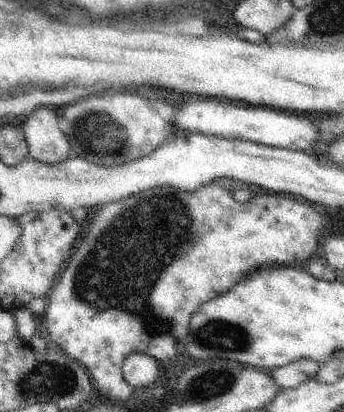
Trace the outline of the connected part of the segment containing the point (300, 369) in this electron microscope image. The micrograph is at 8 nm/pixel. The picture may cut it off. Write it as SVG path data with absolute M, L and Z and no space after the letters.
M300 358L283 367L273 368L271 377L279 389L295 389L306 381L313 381L324 365L308 358Z

